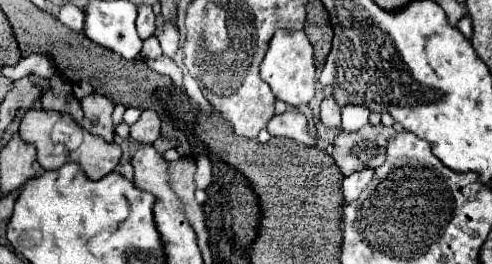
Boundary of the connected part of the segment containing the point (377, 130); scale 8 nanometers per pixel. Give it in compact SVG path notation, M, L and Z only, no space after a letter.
M364 125L360 131L348 133L344 129L338 129L334 137L334 161L340 167L344 175L350 175L354 171L366 169L366 167L378 167L382 165L382 159L386 159L386 139L394 135L394 127L380 125Z

